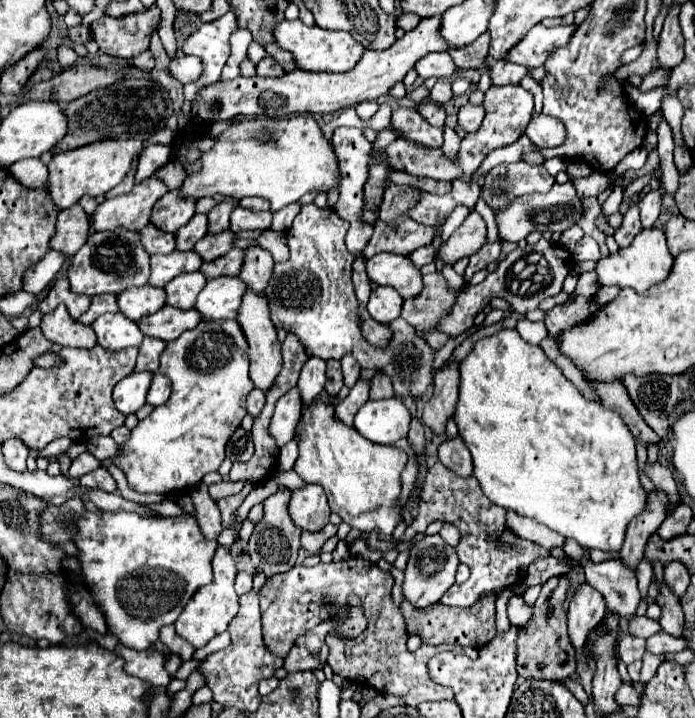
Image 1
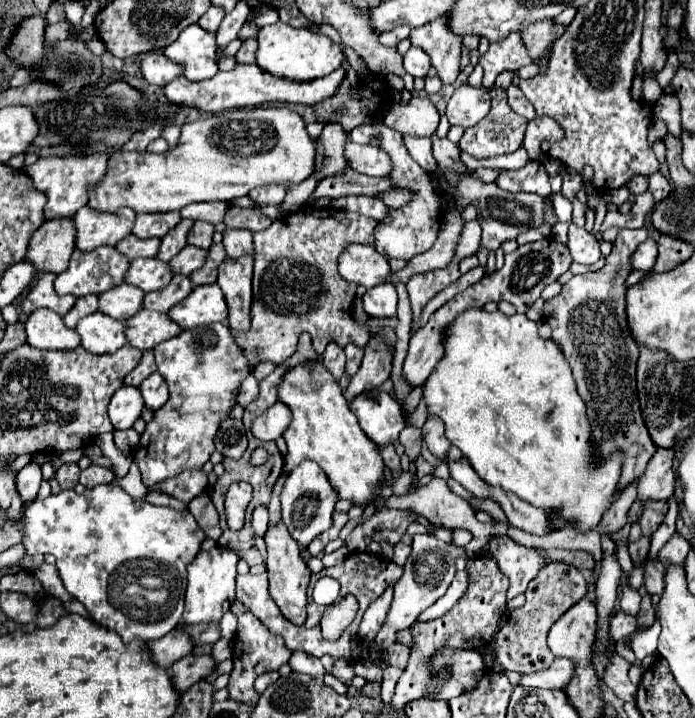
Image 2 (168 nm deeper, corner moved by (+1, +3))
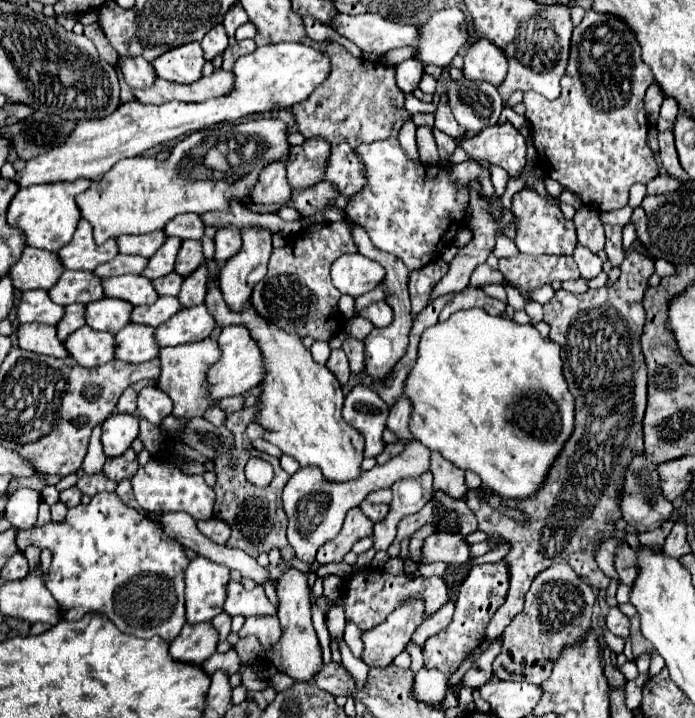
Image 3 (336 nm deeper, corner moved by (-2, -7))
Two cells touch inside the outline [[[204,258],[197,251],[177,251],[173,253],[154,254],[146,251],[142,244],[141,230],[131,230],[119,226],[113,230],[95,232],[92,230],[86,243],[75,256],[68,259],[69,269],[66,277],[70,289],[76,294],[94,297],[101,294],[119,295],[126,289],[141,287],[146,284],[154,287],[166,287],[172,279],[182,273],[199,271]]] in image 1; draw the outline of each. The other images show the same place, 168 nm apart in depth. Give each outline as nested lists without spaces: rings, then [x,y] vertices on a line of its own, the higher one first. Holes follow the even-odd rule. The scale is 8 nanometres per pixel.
[[[119,226],[113,230],[95,232],[92,230],[86,243],[75,256],[68,259],[66,277],[70,289],[76,294],[94,297],[101,294],[119,295],[126,289],[148,284],[151,275],[150,252],[142,244],[141,230]]]
[[[177,251],[173,253],[151,255],[151,275],[148,284],[154,287],[166,287],[172,279],[182,273],[199,271],[204,258],[197,251]]]

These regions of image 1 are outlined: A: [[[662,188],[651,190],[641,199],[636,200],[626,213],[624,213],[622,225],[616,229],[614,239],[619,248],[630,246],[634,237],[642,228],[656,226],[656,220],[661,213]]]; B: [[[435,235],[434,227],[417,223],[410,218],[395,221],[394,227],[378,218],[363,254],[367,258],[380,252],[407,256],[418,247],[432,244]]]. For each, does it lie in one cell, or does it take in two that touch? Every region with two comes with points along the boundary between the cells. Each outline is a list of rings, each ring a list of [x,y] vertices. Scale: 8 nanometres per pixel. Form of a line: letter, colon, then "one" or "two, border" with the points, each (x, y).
A: two, border (638, 200), (640, 223), (643, 227)
B: one

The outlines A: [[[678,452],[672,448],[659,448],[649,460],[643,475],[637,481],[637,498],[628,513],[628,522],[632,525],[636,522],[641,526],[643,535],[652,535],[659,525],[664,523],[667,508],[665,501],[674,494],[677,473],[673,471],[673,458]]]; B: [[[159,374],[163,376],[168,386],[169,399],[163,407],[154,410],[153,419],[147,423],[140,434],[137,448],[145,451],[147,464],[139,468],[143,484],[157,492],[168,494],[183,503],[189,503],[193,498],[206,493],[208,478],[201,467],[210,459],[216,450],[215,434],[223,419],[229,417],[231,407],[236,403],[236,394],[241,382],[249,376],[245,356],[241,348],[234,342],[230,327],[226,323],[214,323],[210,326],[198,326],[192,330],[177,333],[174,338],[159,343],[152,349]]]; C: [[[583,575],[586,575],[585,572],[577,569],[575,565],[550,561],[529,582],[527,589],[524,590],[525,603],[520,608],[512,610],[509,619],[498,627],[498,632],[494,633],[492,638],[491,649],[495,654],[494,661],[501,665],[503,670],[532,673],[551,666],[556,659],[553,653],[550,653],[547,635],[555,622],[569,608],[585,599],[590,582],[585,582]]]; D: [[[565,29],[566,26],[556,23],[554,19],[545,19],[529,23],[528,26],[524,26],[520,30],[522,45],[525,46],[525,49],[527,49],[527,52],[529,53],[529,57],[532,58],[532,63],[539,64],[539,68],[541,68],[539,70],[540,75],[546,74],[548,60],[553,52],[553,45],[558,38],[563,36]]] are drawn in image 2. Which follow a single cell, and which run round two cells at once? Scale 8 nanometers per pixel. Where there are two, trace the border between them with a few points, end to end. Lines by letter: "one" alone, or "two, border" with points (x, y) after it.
A: two, border (664, 502), (661, 500), (645, 501), (638, 510), (638, 521)
B: two, border (200, 468), (184, 469), (172, 477), (166, 477), (158, 481), (150, 488)
C: one
D: one

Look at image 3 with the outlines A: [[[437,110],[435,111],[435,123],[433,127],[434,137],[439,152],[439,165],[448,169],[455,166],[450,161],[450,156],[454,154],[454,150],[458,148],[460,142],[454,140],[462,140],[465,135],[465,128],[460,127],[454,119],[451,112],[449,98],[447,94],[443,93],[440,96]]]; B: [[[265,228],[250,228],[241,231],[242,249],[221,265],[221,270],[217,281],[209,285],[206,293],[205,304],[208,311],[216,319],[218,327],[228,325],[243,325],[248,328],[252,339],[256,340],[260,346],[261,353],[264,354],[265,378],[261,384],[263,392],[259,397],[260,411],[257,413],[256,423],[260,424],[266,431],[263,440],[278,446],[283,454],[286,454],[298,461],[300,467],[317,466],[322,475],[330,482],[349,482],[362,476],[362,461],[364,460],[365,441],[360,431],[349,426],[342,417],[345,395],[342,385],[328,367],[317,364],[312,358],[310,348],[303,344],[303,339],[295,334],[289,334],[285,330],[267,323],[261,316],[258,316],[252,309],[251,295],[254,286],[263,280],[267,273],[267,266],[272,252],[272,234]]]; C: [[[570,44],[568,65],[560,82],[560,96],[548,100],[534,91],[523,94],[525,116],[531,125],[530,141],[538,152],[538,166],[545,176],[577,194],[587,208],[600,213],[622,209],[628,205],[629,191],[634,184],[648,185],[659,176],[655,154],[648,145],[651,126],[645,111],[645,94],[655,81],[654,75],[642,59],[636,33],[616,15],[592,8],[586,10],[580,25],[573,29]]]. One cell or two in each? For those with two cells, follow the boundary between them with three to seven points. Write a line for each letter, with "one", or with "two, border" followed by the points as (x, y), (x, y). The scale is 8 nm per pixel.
A: two, border (433, 128), (440, 129), (454, 139)
B: two, border (217, 281), (223, 301), (232, 311), (242, 311), (250, 303)
C: one

